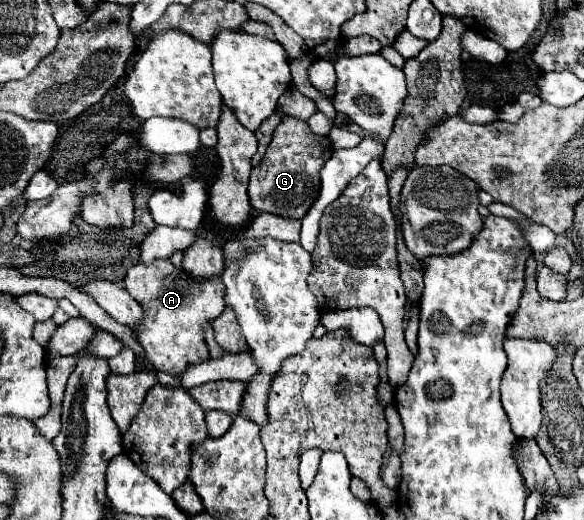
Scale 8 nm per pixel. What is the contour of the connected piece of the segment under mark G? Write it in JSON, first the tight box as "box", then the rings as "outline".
{"box":[249,117,333,219],"outline":[[[285,117],[273,133],[273,141],[267,147],[263,161],[251,169],[249,179],[249,201],[255,211],[273,213],[287,219],[303,219],[307,209],[319,197],[319,171],[329,161],[333,153],[329,137],[311,133],[305,121],[295,117]]]}

